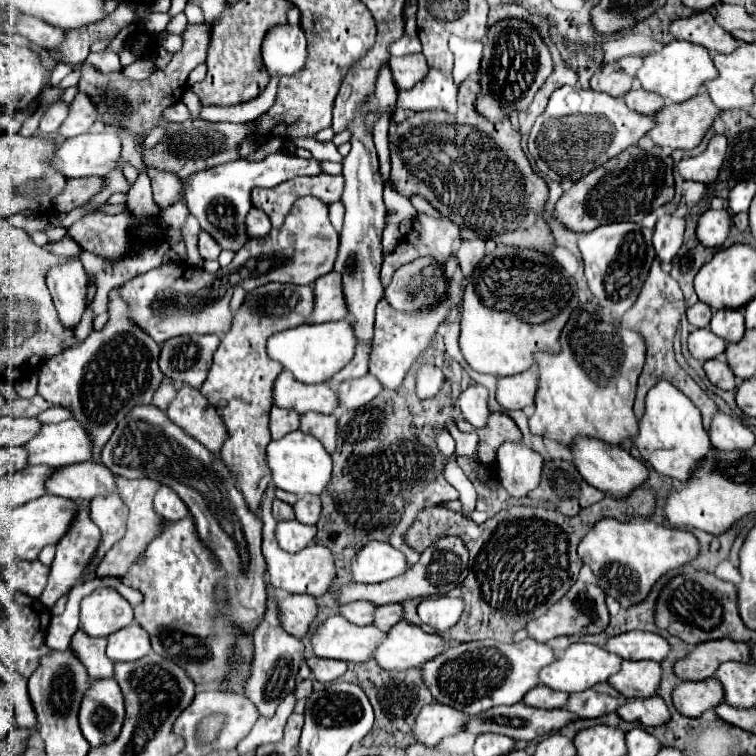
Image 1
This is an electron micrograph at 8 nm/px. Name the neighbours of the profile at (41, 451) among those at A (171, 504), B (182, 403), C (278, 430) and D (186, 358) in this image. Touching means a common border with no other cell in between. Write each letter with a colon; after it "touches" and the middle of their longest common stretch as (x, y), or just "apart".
A: apart
B: apart
C: apart
D: apart

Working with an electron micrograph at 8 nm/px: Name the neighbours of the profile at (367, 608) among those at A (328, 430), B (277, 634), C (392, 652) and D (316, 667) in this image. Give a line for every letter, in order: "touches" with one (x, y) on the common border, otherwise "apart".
A: apart
B: apart
C: apart
D: apart

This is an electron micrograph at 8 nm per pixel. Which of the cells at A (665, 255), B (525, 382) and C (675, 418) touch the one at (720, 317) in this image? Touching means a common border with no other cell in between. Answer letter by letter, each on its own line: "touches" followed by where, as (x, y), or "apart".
A: apart
B: apart
C: apart

